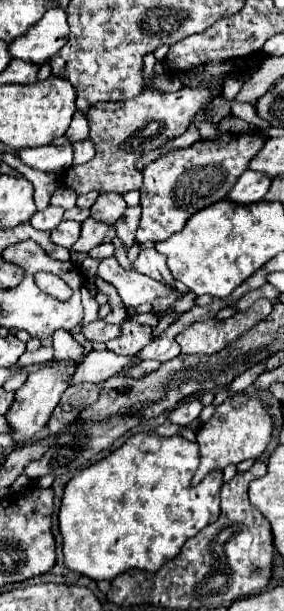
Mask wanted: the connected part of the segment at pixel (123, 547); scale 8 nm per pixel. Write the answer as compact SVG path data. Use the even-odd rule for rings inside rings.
M135 434L127 442L113 450L103 460L77 472L65 486L59 530L63 536L65 568L85 574L93 580L113 580L117 574L129 568L141 568L157 572L167 560L175 558L187 538L199 534L205 526L217 522L220 515L220 489L222 470L209 473L197 486L191 486L191 478L199 466L197 442L189 442L183 436L161 438L157 434Z

